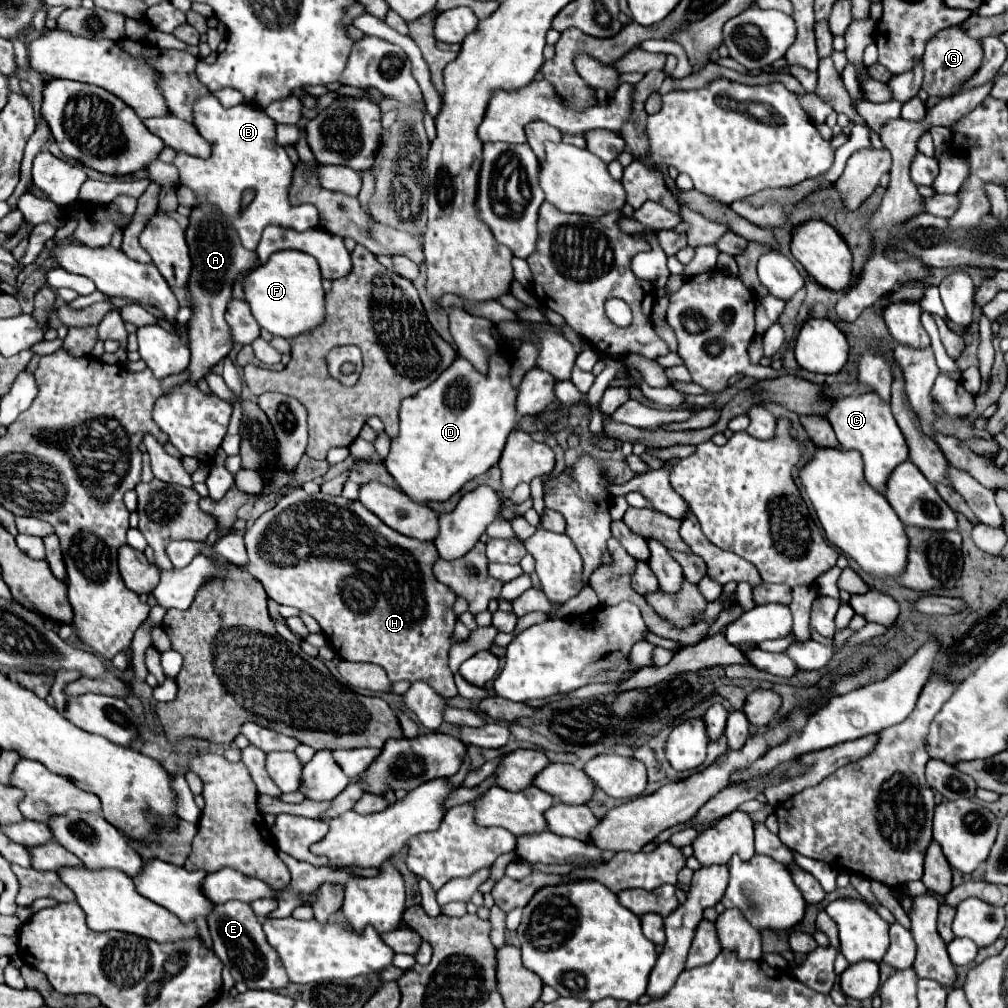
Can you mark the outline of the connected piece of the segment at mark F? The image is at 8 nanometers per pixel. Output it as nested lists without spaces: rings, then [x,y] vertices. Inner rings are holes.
[[[277,251],[269,257],[265,265],[249,271],[245,281],[245,301],[251,307],[257,323],[273,335],[293,339],[301,333],[309,333],[321,325],[325,319],[325,291],[323,277],[317,261],[309,253],[297,251]]]

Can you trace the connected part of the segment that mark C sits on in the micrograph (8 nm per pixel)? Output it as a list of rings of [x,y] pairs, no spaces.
[[[865,393],[865,395],[857,395],[857,397],[843,397],[843,399],[837,399],[837,403],[831,407],[831,411],[827,413],[827,419],[833,425],[841,447],[855,449],[861,453],[863,463],[865,463],[867,483],[875,491],[883,493],[887,479],[895,471],[895,467],[909,459],[907,441],[905,441],[897,421],[891,415],[891,407],[873,393]]]

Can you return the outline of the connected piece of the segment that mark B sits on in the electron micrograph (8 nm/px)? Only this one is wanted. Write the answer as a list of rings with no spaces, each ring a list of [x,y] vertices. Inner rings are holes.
[[[207,95],[207,97],[197,99],[197,103],[193,107],[193,115],[195,115],[193,125],[209,141],[213,153],[211,153],[209,159],[199,159],[199,157],[187,155],[187,153],[177,153],[175,165],[179,167],[179,173],[181,173],[181,185],[195,191],[197,203],[209,201],[209,203],[217,205],[225,215],[229,215],[235,229],[237,229],[237,233],[239,233],[239,237],[241,237],[241,243],[247,249],[257,247],[263,229],[269,227],[269,225],[287,227],[287,229],[295,229],[295,231],[307,231],[307,229],[317,227],[319,217],[317,217],[317,209],[313,209],[313,205],[293,207],[289,203],[289,189],[291,189],[291,181],[293,181],[293,163],[287,157],[285,149],[281,145],[277,145],[277,141],[275,141],[275,121],[271,117],[265,117],[263,109],[257,109],[253,105],[247,105],[247,103],[225,109],[215,99],[215,95]],[[247,189],[253,189],[255,195],[253,195],[253,201],[241,211],[241,199],[243,199],[243,193]]]

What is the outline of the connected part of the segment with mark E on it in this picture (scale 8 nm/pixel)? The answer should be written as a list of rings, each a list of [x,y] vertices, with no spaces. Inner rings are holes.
[[[227,901],[217,905],[207,917],[207,923],[213,937],[213,951],[229,967],[235,981],[243,981],[249,989],[269,991],[289,985],[289,977],[281,965],[281,959],[277,957],[277,951],[267,943],[261,921],[247,903]]]

